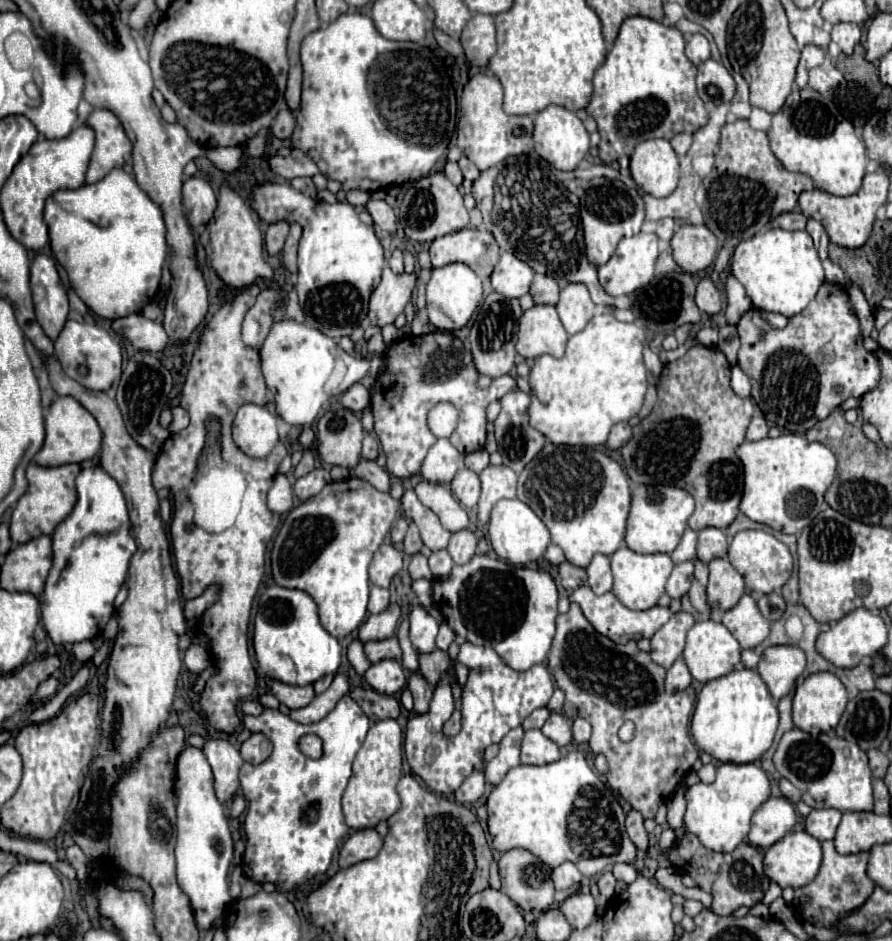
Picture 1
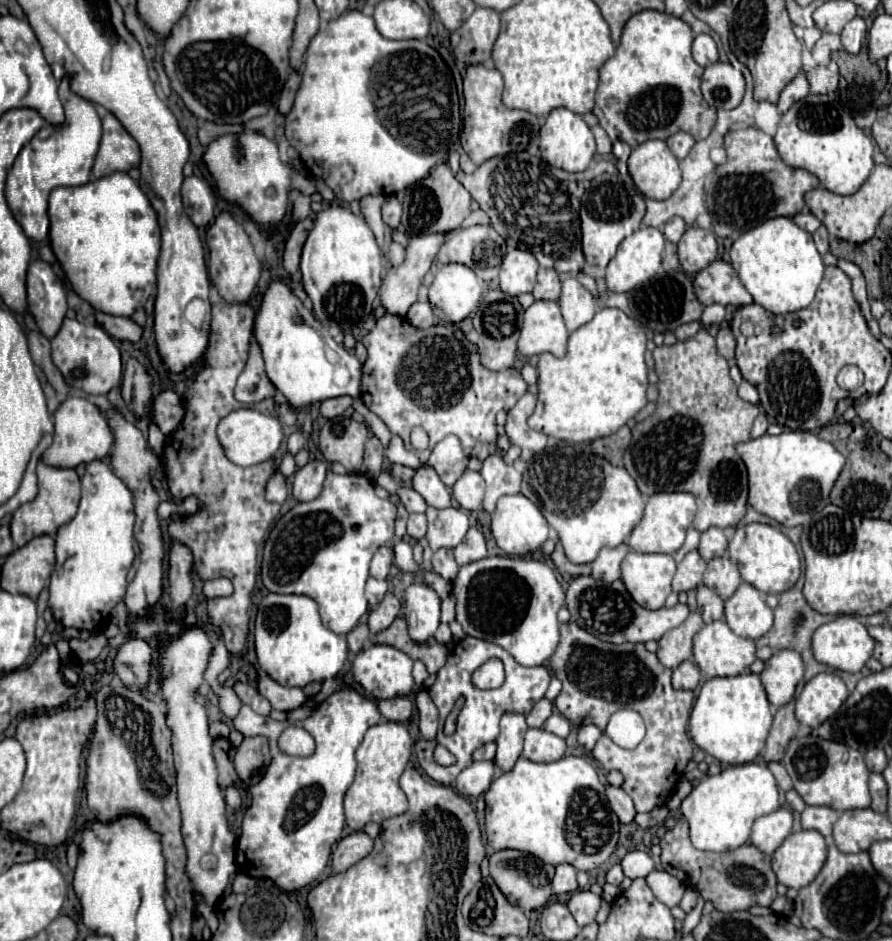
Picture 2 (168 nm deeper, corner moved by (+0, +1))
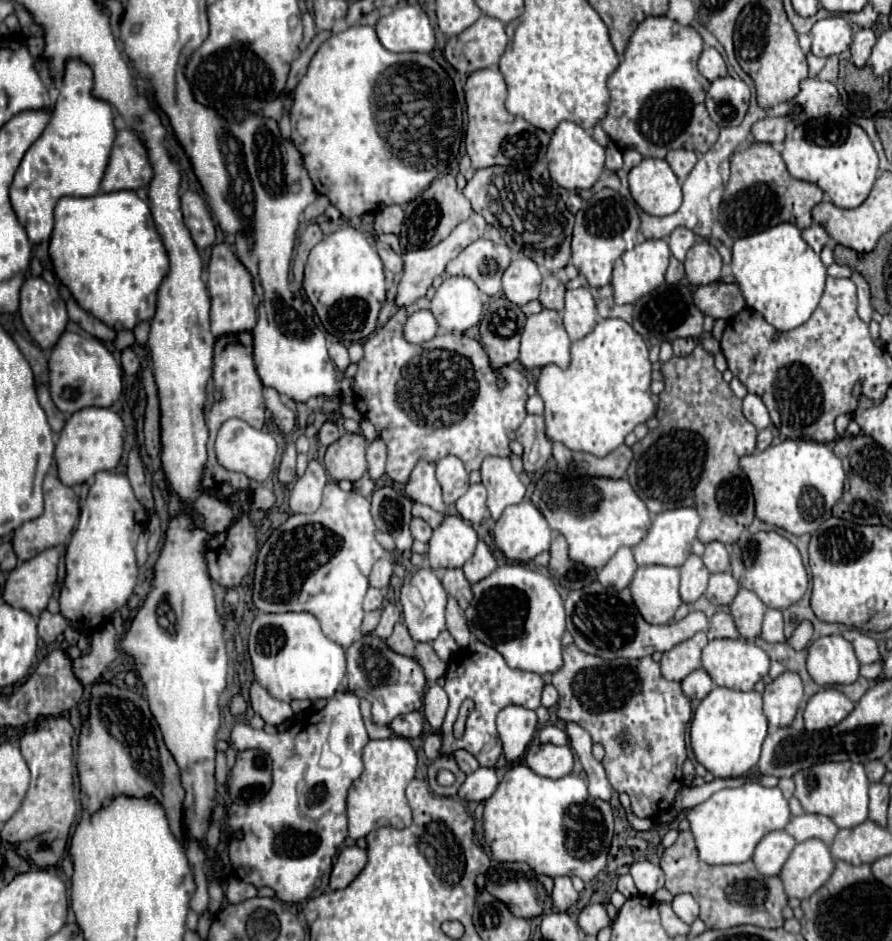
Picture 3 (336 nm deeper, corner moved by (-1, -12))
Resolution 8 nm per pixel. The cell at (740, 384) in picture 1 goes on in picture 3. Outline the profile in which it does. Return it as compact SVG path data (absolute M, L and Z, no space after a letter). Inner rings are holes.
M747 394L743 398L743 414L745 418L755 424L757 430L765 430L765 428L771 428L771 418L769 418L769 412L763 404L763 400L757 396L757 394Z

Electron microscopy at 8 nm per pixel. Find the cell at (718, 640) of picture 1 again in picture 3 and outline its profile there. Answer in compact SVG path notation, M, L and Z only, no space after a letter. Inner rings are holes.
M711 640L703 648L703 668L717 686L733 690L753 690L753 686L769 672L769 656L763 648L749 640Z

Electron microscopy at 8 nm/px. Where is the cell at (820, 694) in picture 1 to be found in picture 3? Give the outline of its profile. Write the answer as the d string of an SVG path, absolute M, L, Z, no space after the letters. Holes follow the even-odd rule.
M825 688L817 692L803 712L805 728L807 730L825 730L833 728L833 724L839 724L851 710L853 702L835 688Z

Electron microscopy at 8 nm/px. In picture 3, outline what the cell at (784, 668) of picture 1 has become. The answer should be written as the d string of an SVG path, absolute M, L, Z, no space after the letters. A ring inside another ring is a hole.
M783 672L763 692L763 712L771 726L789 726L803 700L803 682L795 672Z

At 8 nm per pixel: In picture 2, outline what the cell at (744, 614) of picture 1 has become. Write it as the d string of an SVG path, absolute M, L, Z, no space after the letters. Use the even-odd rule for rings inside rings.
M742 583L724 603L724 617L736 635L752 641L764 637L774 623L774 613L766 605L764 595L750 583Z

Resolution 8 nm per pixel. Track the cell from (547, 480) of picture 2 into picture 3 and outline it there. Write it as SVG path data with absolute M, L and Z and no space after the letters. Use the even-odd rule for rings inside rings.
M555 470L541 476L531 496L553 530L567 538L569 558L589 568L603 568L621 546L635 546L651 526L645 502L633 492L627 478L577 478L567 480Z

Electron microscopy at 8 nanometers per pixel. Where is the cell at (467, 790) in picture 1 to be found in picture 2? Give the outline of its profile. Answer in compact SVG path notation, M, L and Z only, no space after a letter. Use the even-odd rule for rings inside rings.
M478 761L466 767L458 779L456 779L456 791L464 797L478 797L484 791L488 791L494 775L494 763L492 761Z

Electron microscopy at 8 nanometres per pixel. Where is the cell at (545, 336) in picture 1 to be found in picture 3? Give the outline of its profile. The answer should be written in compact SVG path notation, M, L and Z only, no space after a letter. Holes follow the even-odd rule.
M541 310L527 318L521 332L521 364L531 368L543 368L547 364L557 364L567 368L571 340L563 328L561 314L555 310Z

